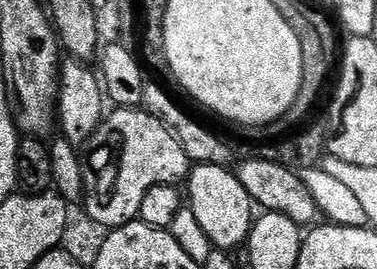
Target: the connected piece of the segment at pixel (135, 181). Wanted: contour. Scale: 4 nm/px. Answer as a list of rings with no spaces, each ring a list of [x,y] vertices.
[[[113,108],[98,131],[83,146],[84,196],[82,209],[108,231],[129,225],[140,216],[142,198],[150,187],[187,182],[190,162],[182,143],[154,114],[143,108]]]

